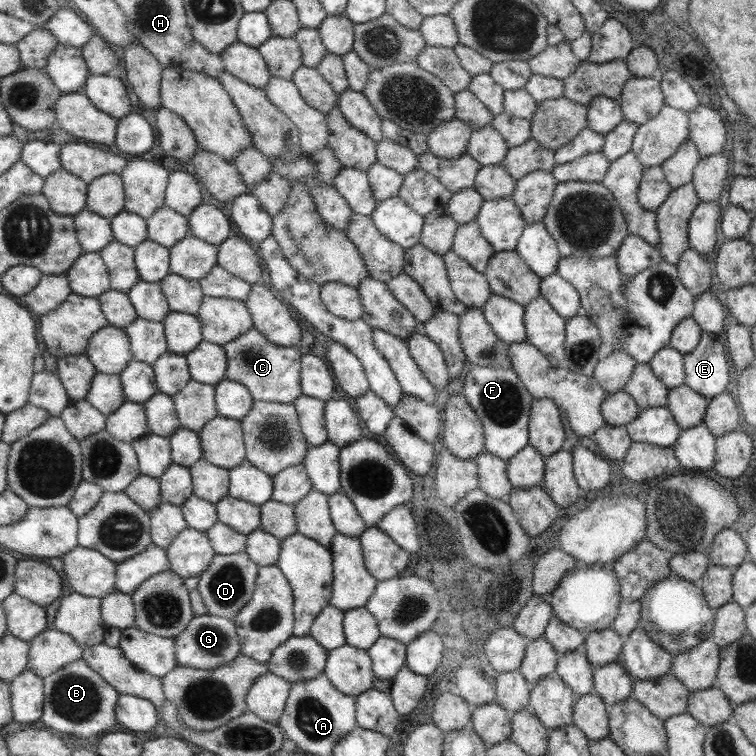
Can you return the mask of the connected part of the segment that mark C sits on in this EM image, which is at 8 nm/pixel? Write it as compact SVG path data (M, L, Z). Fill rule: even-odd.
M253 328L224 345L228 360L227 379L242 382L251 391L255 401L295 402L304 394L302 356L297 347L278 346Z

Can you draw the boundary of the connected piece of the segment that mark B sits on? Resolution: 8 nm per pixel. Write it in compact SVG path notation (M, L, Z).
M84 659L65 666L57 673L44 679L44 691L46 692L46 704L42 722L49 730L77 738L91 738L101 732L109 732L113 726L117 726L117 706L120 693L103 679L93 667Z

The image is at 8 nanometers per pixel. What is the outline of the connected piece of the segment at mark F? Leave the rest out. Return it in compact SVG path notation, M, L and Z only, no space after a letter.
M470 365L463 378L463 392L482 419L486 431L486 450L508 461L530 444L530 412L536 399L515 369Z

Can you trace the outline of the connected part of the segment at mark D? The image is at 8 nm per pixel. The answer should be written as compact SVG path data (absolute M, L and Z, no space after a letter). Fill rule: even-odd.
M246 550L237 554L216 554L211 566L199 577L198 584L208 613L234 620L254 596L260 569Z

